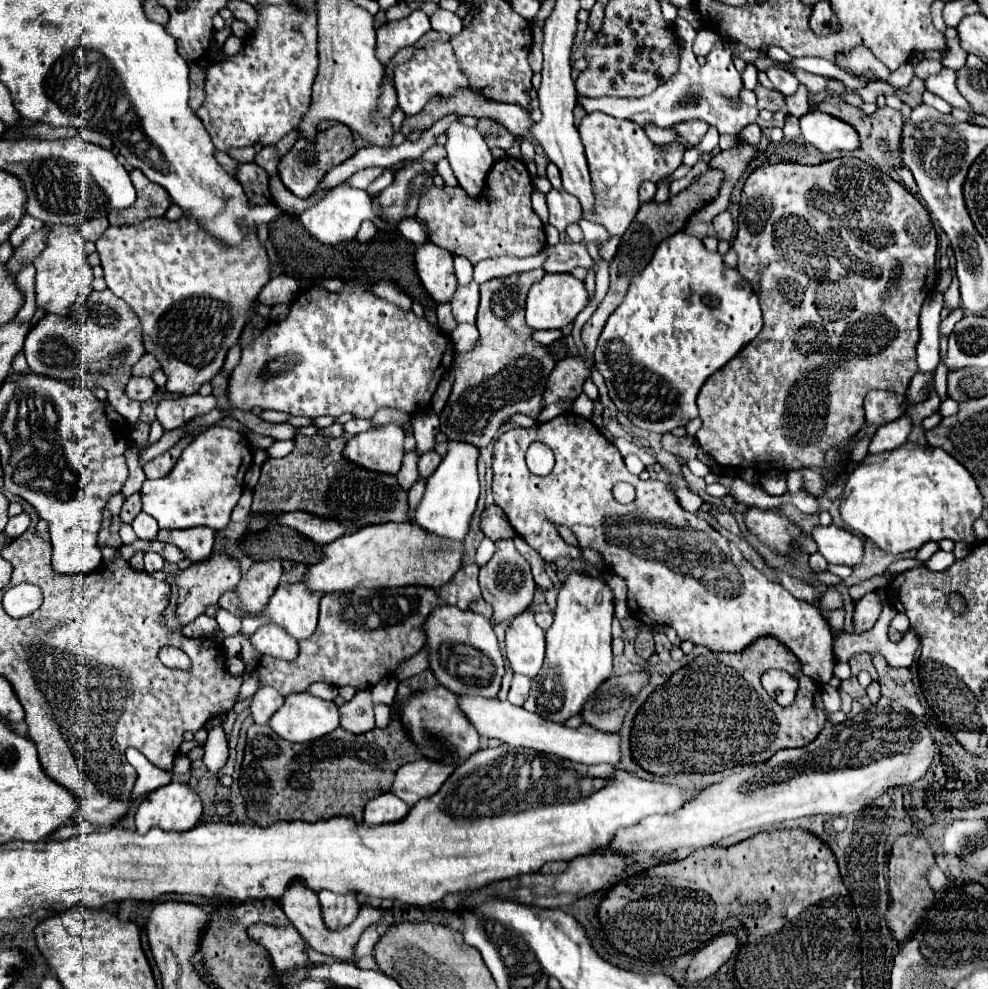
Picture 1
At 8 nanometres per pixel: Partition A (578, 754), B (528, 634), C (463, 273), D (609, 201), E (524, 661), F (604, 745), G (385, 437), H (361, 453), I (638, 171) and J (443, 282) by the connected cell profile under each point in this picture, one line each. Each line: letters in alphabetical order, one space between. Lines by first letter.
A F
B E
C
D I
G H
J

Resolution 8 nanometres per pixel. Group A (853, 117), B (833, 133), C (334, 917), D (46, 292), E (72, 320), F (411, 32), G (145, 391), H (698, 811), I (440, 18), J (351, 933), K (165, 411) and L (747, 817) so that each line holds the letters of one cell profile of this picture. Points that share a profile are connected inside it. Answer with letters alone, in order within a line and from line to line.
A
B
C
D
E
F
G
H L
I
J
K

